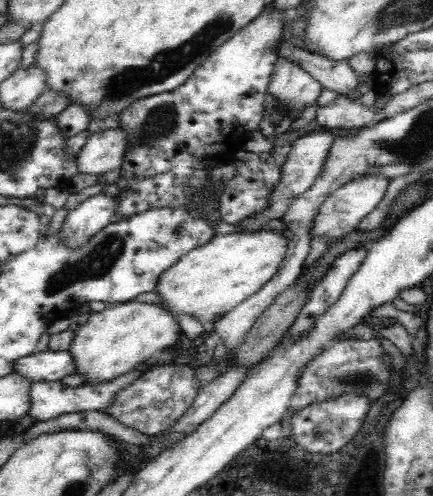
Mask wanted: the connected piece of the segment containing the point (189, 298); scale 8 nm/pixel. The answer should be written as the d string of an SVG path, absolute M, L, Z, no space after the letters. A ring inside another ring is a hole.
M270 230L215 235L208 244L184 254L170 270L161 274L155 292L160 294L162 304L157 305L167 306L172 315L190 315L210 336L221 317L256 294L274 276L289 246L290 236Z

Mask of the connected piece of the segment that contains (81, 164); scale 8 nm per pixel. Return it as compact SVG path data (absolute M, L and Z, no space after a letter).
M110 128L91 134L78 151L77 169L80 174L104 175L121 166L126 147L125 130Z

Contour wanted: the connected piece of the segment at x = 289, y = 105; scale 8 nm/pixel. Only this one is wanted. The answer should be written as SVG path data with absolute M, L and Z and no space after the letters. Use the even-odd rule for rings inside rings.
M278 57L267 94L279 100L286 113L302 112L316 101L321 90L321 84L295 62Z

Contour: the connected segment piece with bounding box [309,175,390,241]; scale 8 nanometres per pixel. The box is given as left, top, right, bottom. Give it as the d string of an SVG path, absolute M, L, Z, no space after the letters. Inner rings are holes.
M370 175L355 179L348 184L344 184L342 188L338 188L336 192L328 194L328 198L324 200L324 204L320 207L320 212L313 222L313 227L309 234L312 239L317 236L333 240L346 236L351 230L354 230L362 218L366 217L370 212L375 210L378 203L387 192L390 179L386 179L384 175Z

